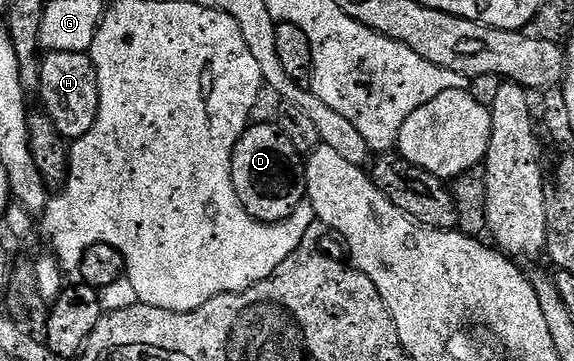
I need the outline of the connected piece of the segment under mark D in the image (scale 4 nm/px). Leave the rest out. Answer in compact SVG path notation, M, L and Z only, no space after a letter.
M251 123L238 140L230 159L232 186L248 214L265 224L287 220L306 200L304 156L288 140L277 123Z

